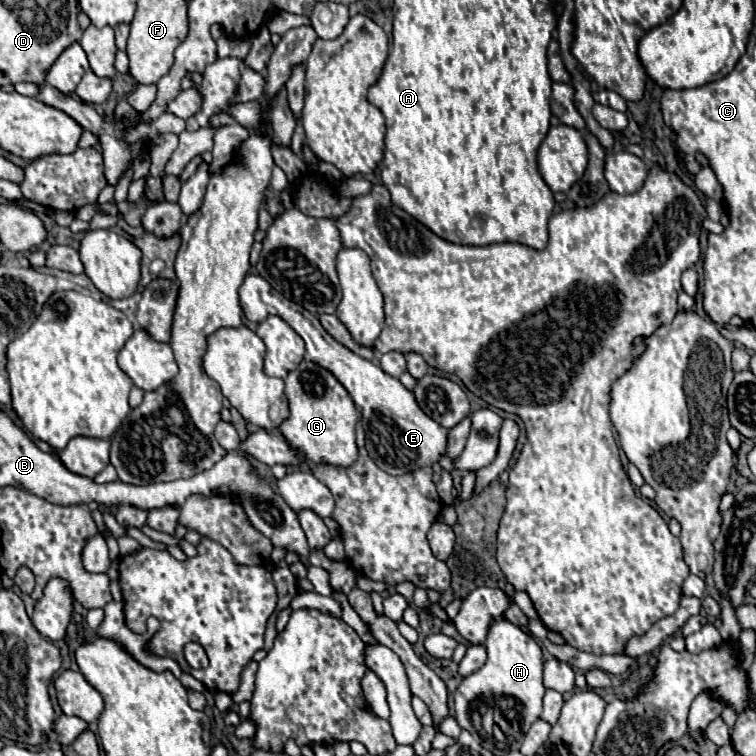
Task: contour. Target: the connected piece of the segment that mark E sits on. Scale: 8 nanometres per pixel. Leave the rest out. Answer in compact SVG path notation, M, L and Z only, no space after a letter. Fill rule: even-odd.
M248 274L244 284L240 286L240 302L244 314L250 322L262 322L270 314L280 316L288 322L306 342L306 360L316 362L318 366L330 370L338 382L350 392L356 406L362 412L362 426L366 434L366 450L370 458L388 474L408 474L424 466L432 466L446 454L448 444L448 430L434 422L430 416L422 412L416 404L416 398L410 390L406 390L398 378L388 376L380 366L374 362L350 352L346 346L338 344L320 324L320 320L306 312L300 304L284 298L278 290L274 290L262 276ZM376 416L376 418L374 418Z

